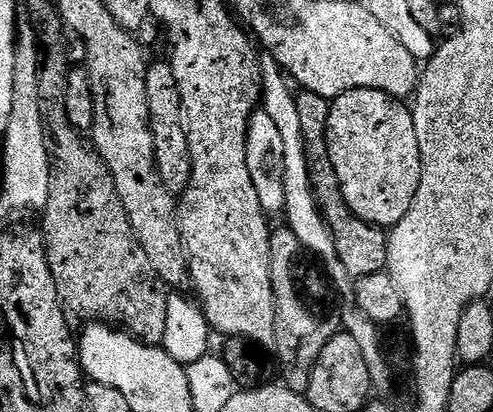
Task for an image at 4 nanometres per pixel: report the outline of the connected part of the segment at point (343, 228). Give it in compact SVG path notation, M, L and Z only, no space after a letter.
M301 90L296 95L298 105L298 118L302 124L302 141L306 165L310 169L310 185L314 197L320 206L320 212L334 237L334 245L342 265L346 265L346 273L350 277L361 279L367 275L373 275L384 271L388 266L388 235L379 227L362 221L353 215L346 205L346 197L340 188L338 173L334 173L334 165L330 161L328 152L328 118L330 117L329 100L323 99L318 93Z

